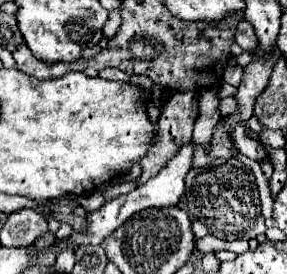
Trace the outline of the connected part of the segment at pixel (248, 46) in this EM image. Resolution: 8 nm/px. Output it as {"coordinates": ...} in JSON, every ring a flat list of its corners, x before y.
{"coordinates":[[247,20,239,22,239,26,235,30,235,42,247,52,253,52,257,48,257,36,253,32,253,26]]}

